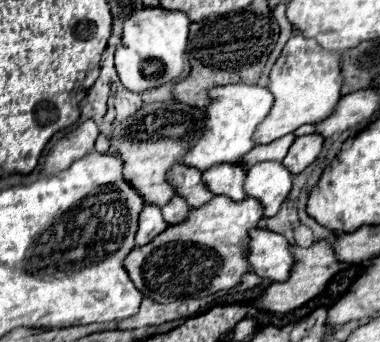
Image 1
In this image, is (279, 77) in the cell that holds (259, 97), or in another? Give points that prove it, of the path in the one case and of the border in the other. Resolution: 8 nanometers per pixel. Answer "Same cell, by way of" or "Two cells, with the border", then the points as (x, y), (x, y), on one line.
Two cells, with the border (259, 145), (255, 141), (256, 130), (264, 122), (265, 117), (268, 117), (275, 102), (274, 95), (269, 91), (267, 85)

